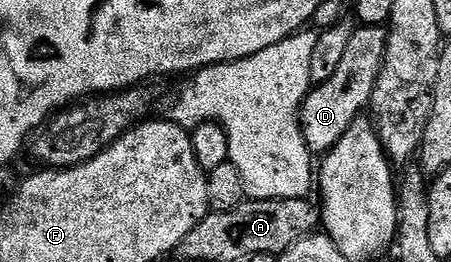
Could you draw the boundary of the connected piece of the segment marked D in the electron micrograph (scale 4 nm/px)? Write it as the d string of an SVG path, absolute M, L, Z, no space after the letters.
M358 26L351 37L351 45L347 45L347 54L343 56L335 77L331 77L331 81L316 84L305 96L299 112L301 132L303 141L314 156L324 156L325 152L332 149L339 137L343 137L343 133L351 129L356 119L362 118L364 111L361 110L364 107L366 110L372 104L375 81L379 81L388 36L388 30L384 26Z

